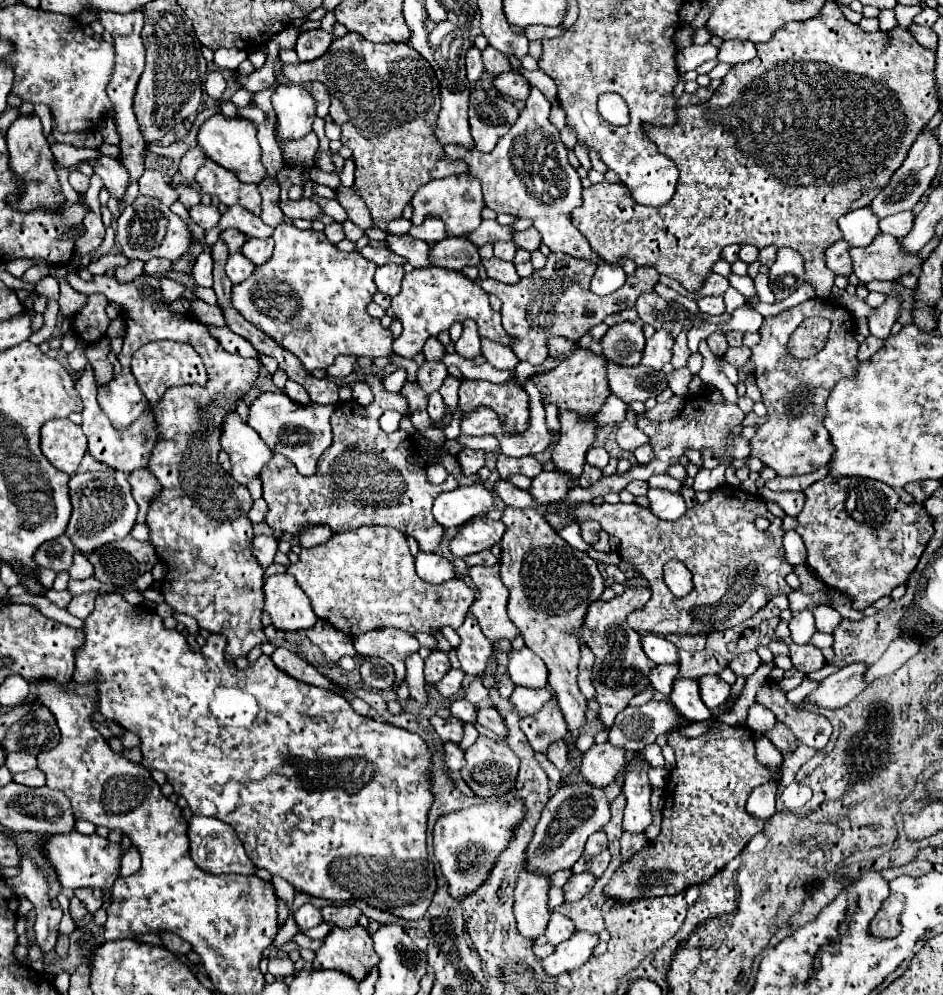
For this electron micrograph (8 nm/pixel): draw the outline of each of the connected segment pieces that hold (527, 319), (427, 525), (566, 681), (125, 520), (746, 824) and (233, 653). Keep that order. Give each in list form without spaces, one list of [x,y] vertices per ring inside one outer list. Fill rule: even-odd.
[[[552,252],[542,270],[534,270],[528,278],[520,278],[518,284],[502,284],[494,278],[478,278],[476,282],[488,294],[496,294],[502,300],[502,326],[514,336],[512,350],[516,356],[532,366],[540,366],[548,356],[548,338],[566,336],[580,340],[580,336],[584,336],[592,326],[604,322],[606,316],[630,308],[632,298],[652,292],[660,278],[654,268],[638,268],[636,274],[626,278],[626,284],[618,292],[610,296],[596,296],[590,292],[590,280],[594,272],[596,264],[592,260],[580,260],[570,254]]]
[[[366,376],[366,382],[372,386],[372,392],[374,392],[372,404],[362,406],[354,400],[338,404],[338,410],[330,418],[330,426],[332,426],[332,434],[334,434],[332,446],[322,454],[320,462],[318,462],[318,472],[314,476],[302,476],[289,459],[278,453],[270,458],[270,462],[266,462],[268,466],[266,466],[266,470],[262,470],[260,478],[262,478],[262,488],[264,488],[262,498],[268,504],[268,512],[266,512],[264,520],[272,530],[298,536],[298,532],[304,526],[322,524],[322,526],[328,526],[334,534],[340,534],[340,532],[356,530],[360,526],[378,524],[378,526],[398,528],[402,534],[416,538],[422,552],[434,552],[440,546],[440,540],[444,536],[444,528],[440,528],[440,524],[432,518],[432,512],[430,512],[432,502],[440,492],[448,492],[448,490],[458,488],[458,482],[454,476],[448,476],[446,482],[442,482],[440,486],[432,486],[426,480],[424,466],[410,466],[406,460],[406,456],[412,448],[408,434],[402,430],[396,430],[392,434],[386,434],[380,430],[378,418],[386,410],[398,410],[398,412],[408,410],[404,396],[386,392],[382,388],[380,380],[382,380],[380,376]]]
[[[504,506],[502,522],[506,524],[506,532],[502,536],[502,552],[500,552],[500,572],[502,582],[510,590],[508,616],[520,630],[526,646],[538,654],[548,666],[548,686],[554,690],[558,698],[560,710],[568,724],[568,760],[572,770],[562,778],[562,784],[578,782],[580,772],[580,754],[576,750],[576,738],[586,724],[586,698],[578,688],[578,660],[580,660],[580,644],[578,634],[580,622],[584,622],[584,614],[592,602],[600,598],[604,592],[604,580],[600,576],[596,560],[592,560],[586,552],[572,548],[566,540],[560,538],[556,530],[544,522],[544,516],[536,508],[512,508]]]
[[[106,470],[106,472],[74,474],[70,476],[68,486],[70,486],[70,500],[74,510],[66,528],[66,536],[72,540],[76,550],[88,556],[100,546],[110,544],[112,540],[122,540],[130,534],[136,522],[138,506],[130,494],[130,486],[124,472]]]
[[[712,724],[710,730],[698,738],[686,738],[670,730],[668,746],[672,746],[676,752],[676,766],[670,772],[670,778],[666,782],[662,832],[650,844],[646,844],[640,852],[636,852],[630,860],[622,862],[622,866],[616,870],[608,886],[604,886],[604,894],[618,902],[678,894],[686,890],[688,886],[702,884],[710,880],[718,870],[722,870],[732,858],[736,858],[740,850],[758,832],[764,830],[762,820],[746,812],[746,800],[756,786],[770,782],[774,776],[764,764],[760,766],[760,762],[756,760],[754,736],[748,726]]]
[[[70,270],[68,282],[82,294],[104,294],[108,300],[124,306],[126,336],[124,348],[118,354],[122,372],[112,382],[98,388],[98,404],[116,430],[128,428],[146,410],[152,412],[156,420],[158,442],[150,452],[146,468],[156,476],[162,490],[148,508],[146,526],[150,530],[150,544],[166,566],[166,576],[162,580],[164,602],[176,612],[194,616],[200,628],[226,636],[224,656],[228,662],[236,662],[248,656],[254,646],[266,642],[260,624],[264,568],[252,554],[254,532],[246,516],[252,508],[252,496],[246,486],[234,482],[232,476],[218,466],[220,422],[228,410],[234,410],[234,402],[252,388],[262,364],[260,360],[226,352],[204,324],[186,318],[188,314],[172,314],[168,308],[156,304],[156,300],[160,300],[160,280],[150,274],[120,284],[116,278],[108,276],[94,276],[94,280],[84,282],[76,270]],[[144,284],[154,288],[150,296],[142,296],[140,288]],[[150,340],[192,344],[204,360],[208,372],[206,386],[168,388],[162,400],[150,406],[130,370],[132,354]]]

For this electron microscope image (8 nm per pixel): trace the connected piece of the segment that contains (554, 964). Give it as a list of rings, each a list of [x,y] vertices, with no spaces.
[[[574,932],[572,938],[560,942],[550,956],[540,958],[540,964],[550,978],[556,978],[556,976],[560,976],[564,972],[572,972],[572,970],[580,968],[584,962],[588,962],[588,958],[592,956],[592,948],[596,944],[598,944],[598,936]]]

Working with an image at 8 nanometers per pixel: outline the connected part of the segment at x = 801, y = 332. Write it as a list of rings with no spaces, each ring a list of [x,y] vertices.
[[[806,318],[792,334],[792,338],[788,342],[788,350],[792,352],[794,358],[808,358],[824,346],[824,342],[828,338],[828,330],[830,330],[828,320]]]

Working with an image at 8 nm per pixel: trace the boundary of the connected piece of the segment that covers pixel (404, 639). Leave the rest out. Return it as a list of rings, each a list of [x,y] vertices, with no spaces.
[[[380,628],[380,630],[370,630],[354,638],[354,650],[363,657],[378,656],[391,663],[395,670],[395,683],[392,687],[396,690],[405,679],[404,656],[418,652],[420,644],[418,640],[396,628]]]

